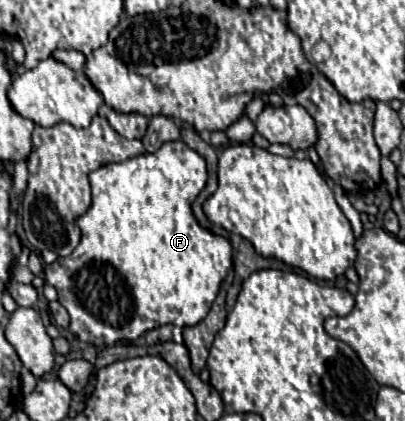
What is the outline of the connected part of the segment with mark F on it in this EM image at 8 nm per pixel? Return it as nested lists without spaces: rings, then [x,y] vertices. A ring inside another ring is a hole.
[[[172,141],[172,143],[164,143],[156,153],[144,153],[144,155],[138,155],[138,157],[132,157],[132,159],[126,159],[122,163],[110,163],[110,165],[104,165],[96,171],[90,173],[90,183],[92,183],[92,205],[90,209],[78,217],[78,227],[82,229],[82,241],[80,245],[72,251],[70,257],[60,257],[56,259],[52,265],[44,265],[44,279],[48,285],[56,287],[58,291],[58,301],[66,307],[66,311],[70,313],[70,327],[68,327],[68,333],[80,341],[86,341],[86,343],[92,343],[96,347],[104,347],[104,345],[114,345],[116,341],[122,341],[122,339],[128,339],[128,341],[134,341],[138,339],[140,335],[144,335],[146,331],[150,329],[156,329],[160,325],[178,325],[178,327],[186,327],[186,325],[196,325],[200,323],[216,295],[218,295],[218,289],[222,285],[222,281],[226,279],[228,271],[232,269],[232,245],[228,239],[220,237],[220,235],[214,235],[210,231],[206,231],[204,227],[198,225],[198,221],[194,219],[194,213],[192,213],[192,203],[196,201],[196,197],[200,195],[200,191],[204,189],[208,181],[208,173],[206,173],[206,163],[204,159],[192,151],[184,141]]]

